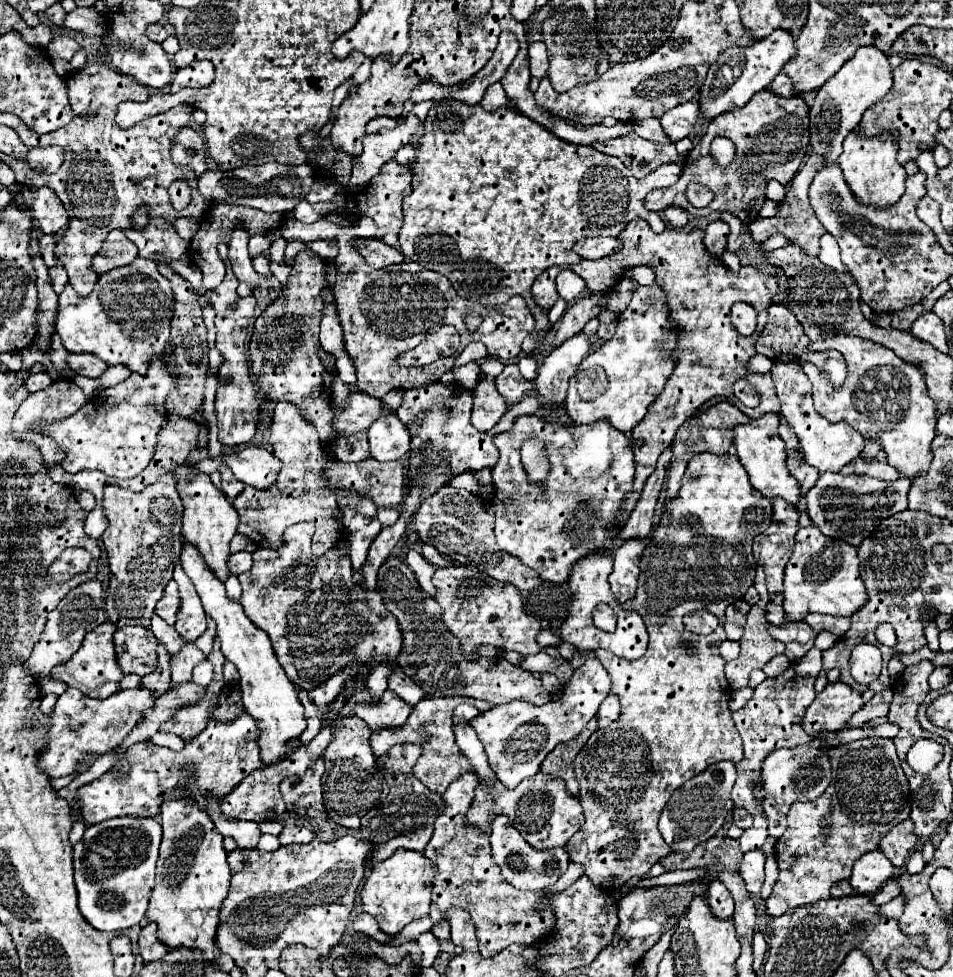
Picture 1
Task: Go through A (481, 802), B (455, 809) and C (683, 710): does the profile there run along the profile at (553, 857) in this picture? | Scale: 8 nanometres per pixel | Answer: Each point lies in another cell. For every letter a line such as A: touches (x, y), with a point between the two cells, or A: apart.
A: touches (521, 834)
B: touches (503, 874)
C: touches (567, 853)

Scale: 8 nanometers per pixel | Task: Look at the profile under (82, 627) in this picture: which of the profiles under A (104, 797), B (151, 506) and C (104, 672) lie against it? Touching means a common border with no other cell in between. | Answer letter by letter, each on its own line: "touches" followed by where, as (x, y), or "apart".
A: apart
B: touches (103, 607)
C: touches (78, 647)

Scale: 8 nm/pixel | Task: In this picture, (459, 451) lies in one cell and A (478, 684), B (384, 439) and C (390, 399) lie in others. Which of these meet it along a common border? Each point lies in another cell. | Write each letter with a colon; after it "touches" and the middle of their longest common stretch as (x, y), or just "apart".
A: touches (378, 569)
B: touches (406, 430)
C: touches (400, 403)

